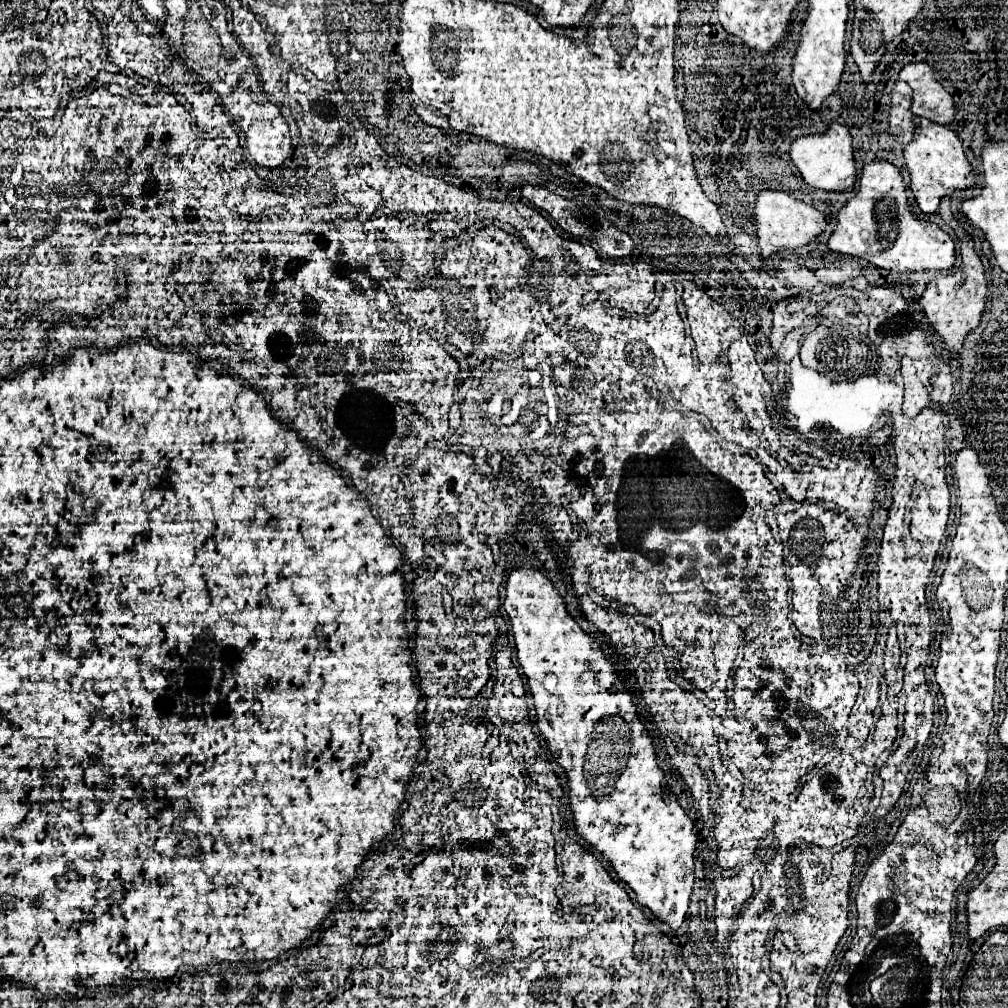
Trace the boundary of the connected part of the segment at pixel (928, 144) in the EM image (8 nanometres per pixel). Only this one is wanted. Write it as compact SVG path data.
M916 118L916 124L914 140L904 150L904 162L910 172L910 190L924 214L936 214L944 196L952 196L956 190L964 190L974 184L974 170L956 132L926 118Z

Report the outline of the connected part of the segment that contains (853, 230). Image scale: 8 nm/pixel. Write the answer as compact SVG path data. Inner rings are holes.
M872 162L860 174L856 196L840 210L838 226L828 240L832 252L862 258L876 268L894 272L950 270L956 262L952 238L924 218L916 218L906 200L906 186L896 166L888 162Z

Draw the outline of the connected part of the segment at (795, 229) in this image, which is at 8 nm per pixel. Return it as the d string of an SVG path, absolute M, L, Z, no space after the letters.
M780 190L760 192L756 202L756 224L758 224L758 244L762 248L762 260L768 260L770 256L782 250L802 248L826 230L826 218L822 216L822 212L818 212L814 206L808 206L792 198L790 192Z

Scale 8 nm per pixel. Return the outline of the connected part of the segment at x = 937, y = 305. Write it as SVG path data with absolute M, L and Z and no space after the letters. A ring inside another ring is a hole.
M964 240L962 242L962 268L956 274L948 276L938 276L934 278L922 296L922 310L930 322L930 326L936 330L936 334L942 338L946 348L952 354L960 354L960 348L966 340L966 336L980 324L986 298L988 298L988 282L984 276L984 268L980 258L972 250L972 242Z

